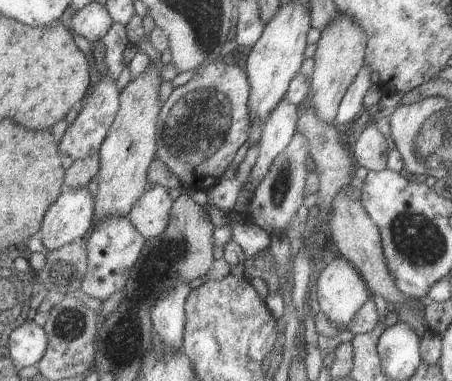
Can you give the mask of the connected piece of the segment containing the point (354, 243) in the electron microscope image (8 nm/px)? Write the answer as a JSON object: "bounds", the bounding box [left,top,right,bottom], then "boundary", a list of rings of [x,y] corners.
{"bounds":[329,185,429,337],"boundary":[[[351,185],[344,187],[338,191],[333,199],[329,227],[331,228],[331,236],[334,239],[335,246],[348,261],[351,261],[356,266],[371,293],[376,293],[376,295],[386,299],[398,313],[399,321],[408,323],[422,337],[424,332],[429,329],[426,318],[424,318],[425,305],[422,305],[420,301],[413,297],[406,297],[394,283],[383,252],[380,229],[364,209],[361,199],[351,199],[349,197],[353,190]]]}

